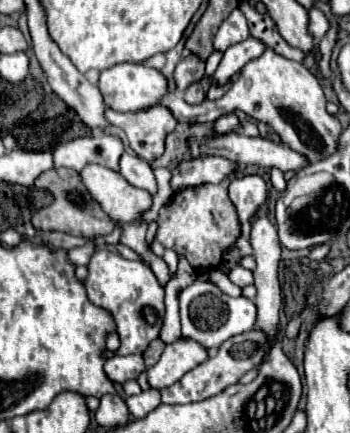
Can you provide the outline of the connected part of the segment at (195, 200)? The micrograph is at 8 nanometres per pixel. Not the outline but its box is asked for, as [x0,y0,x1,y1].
[156,179,240,269]

